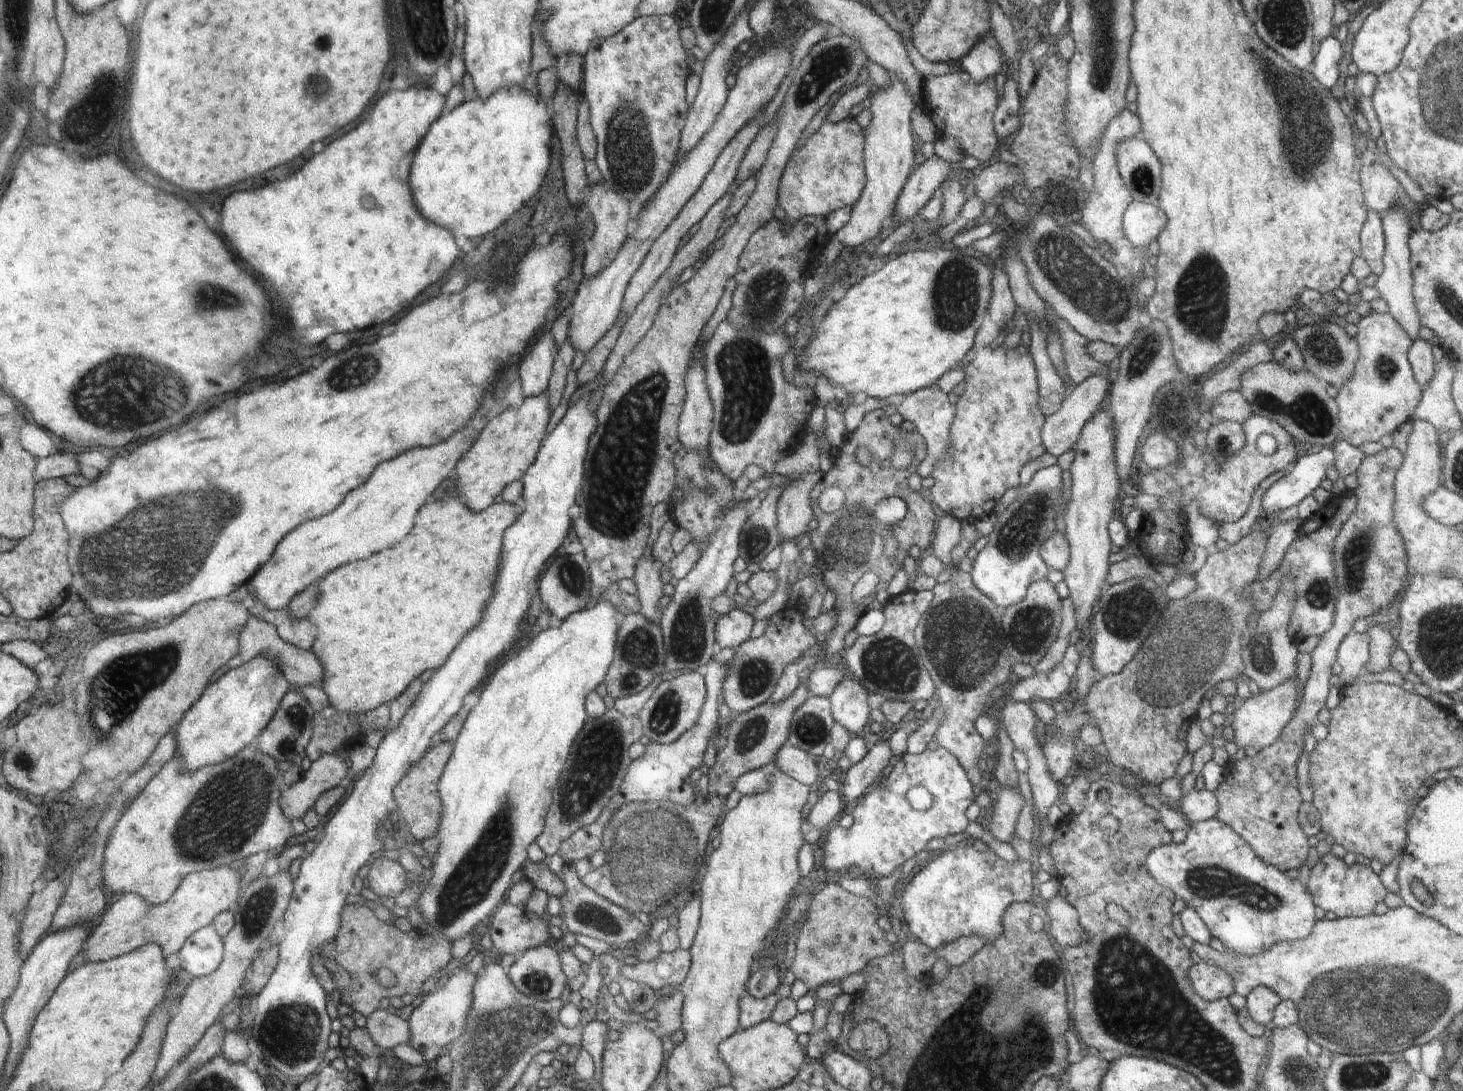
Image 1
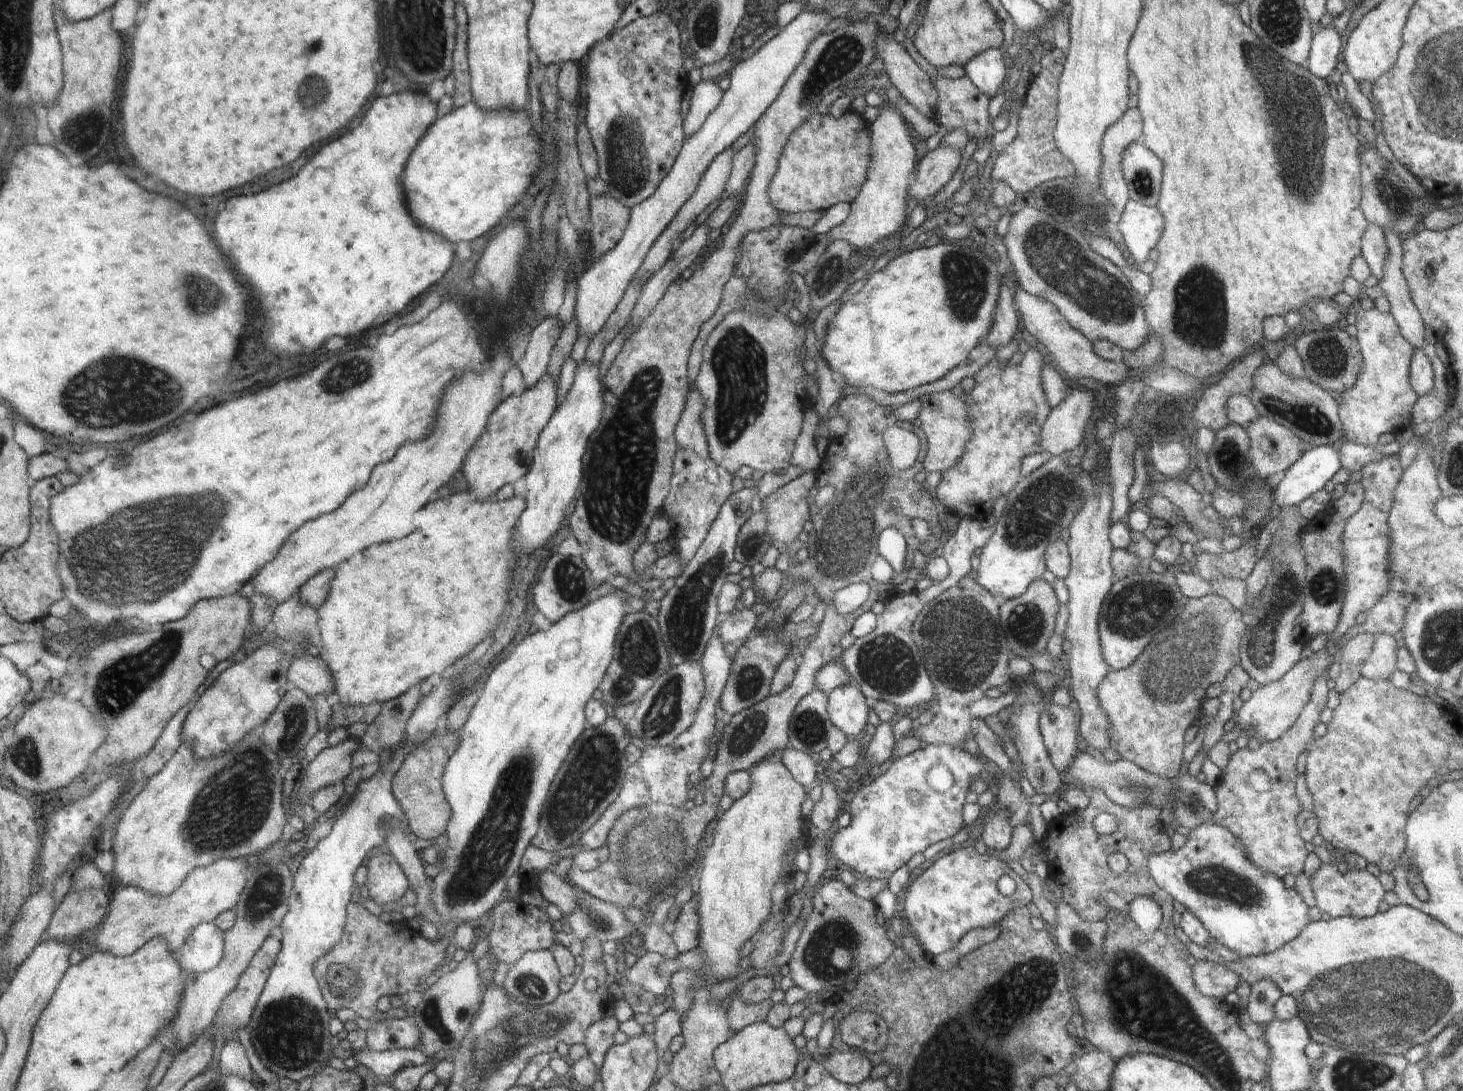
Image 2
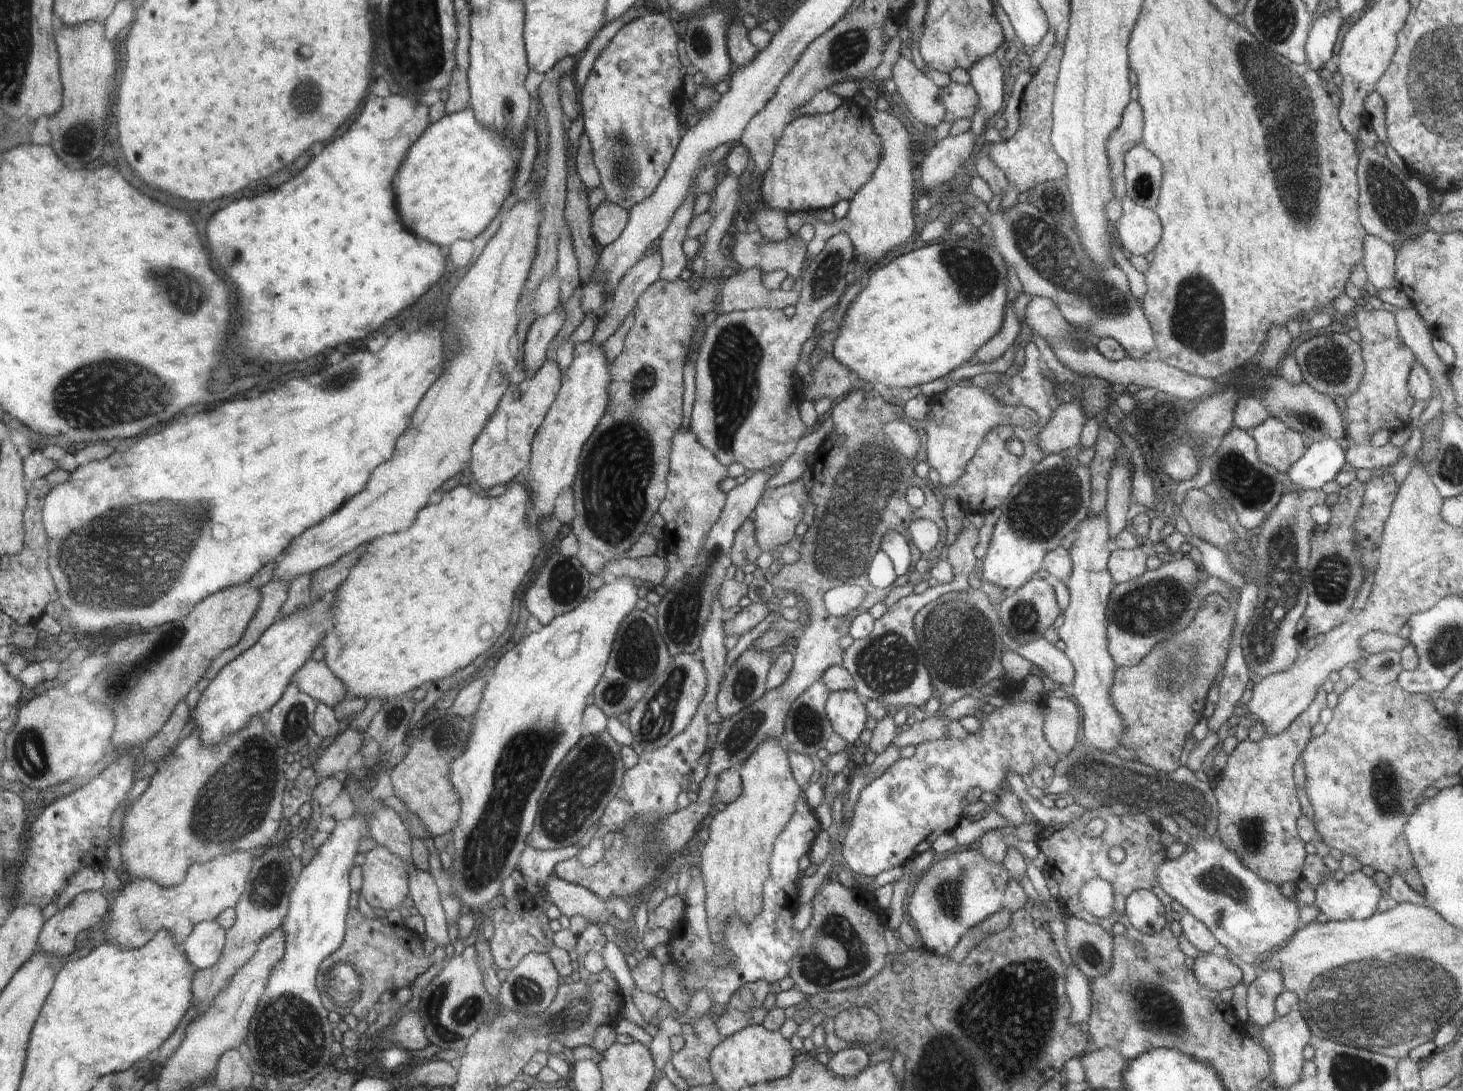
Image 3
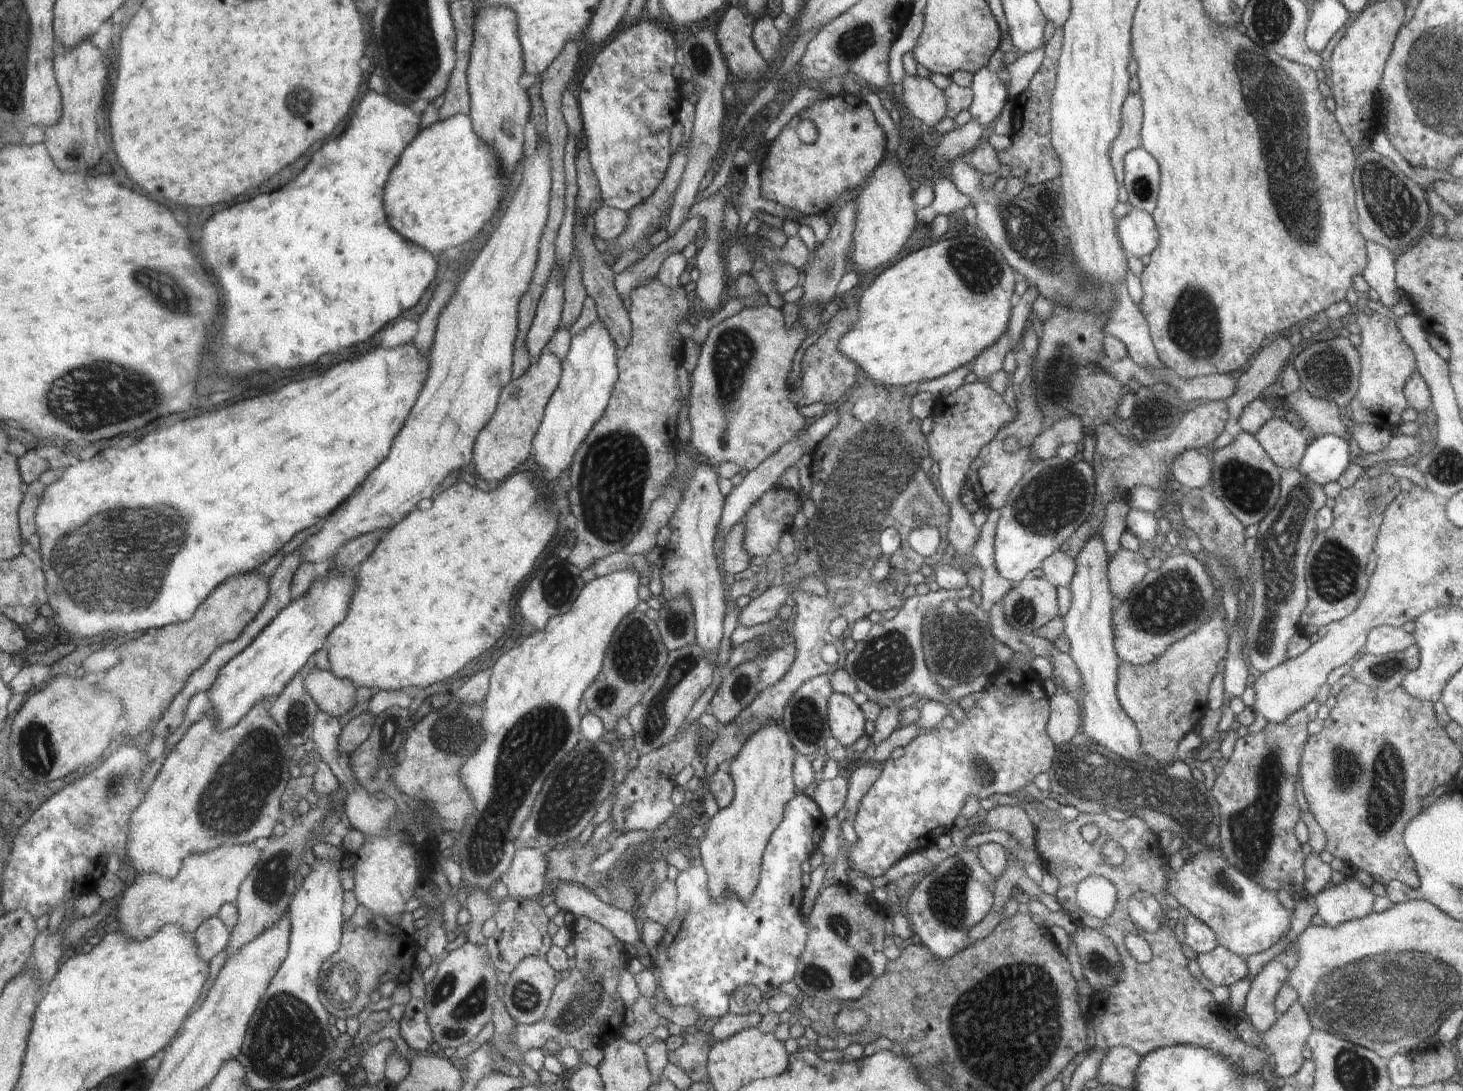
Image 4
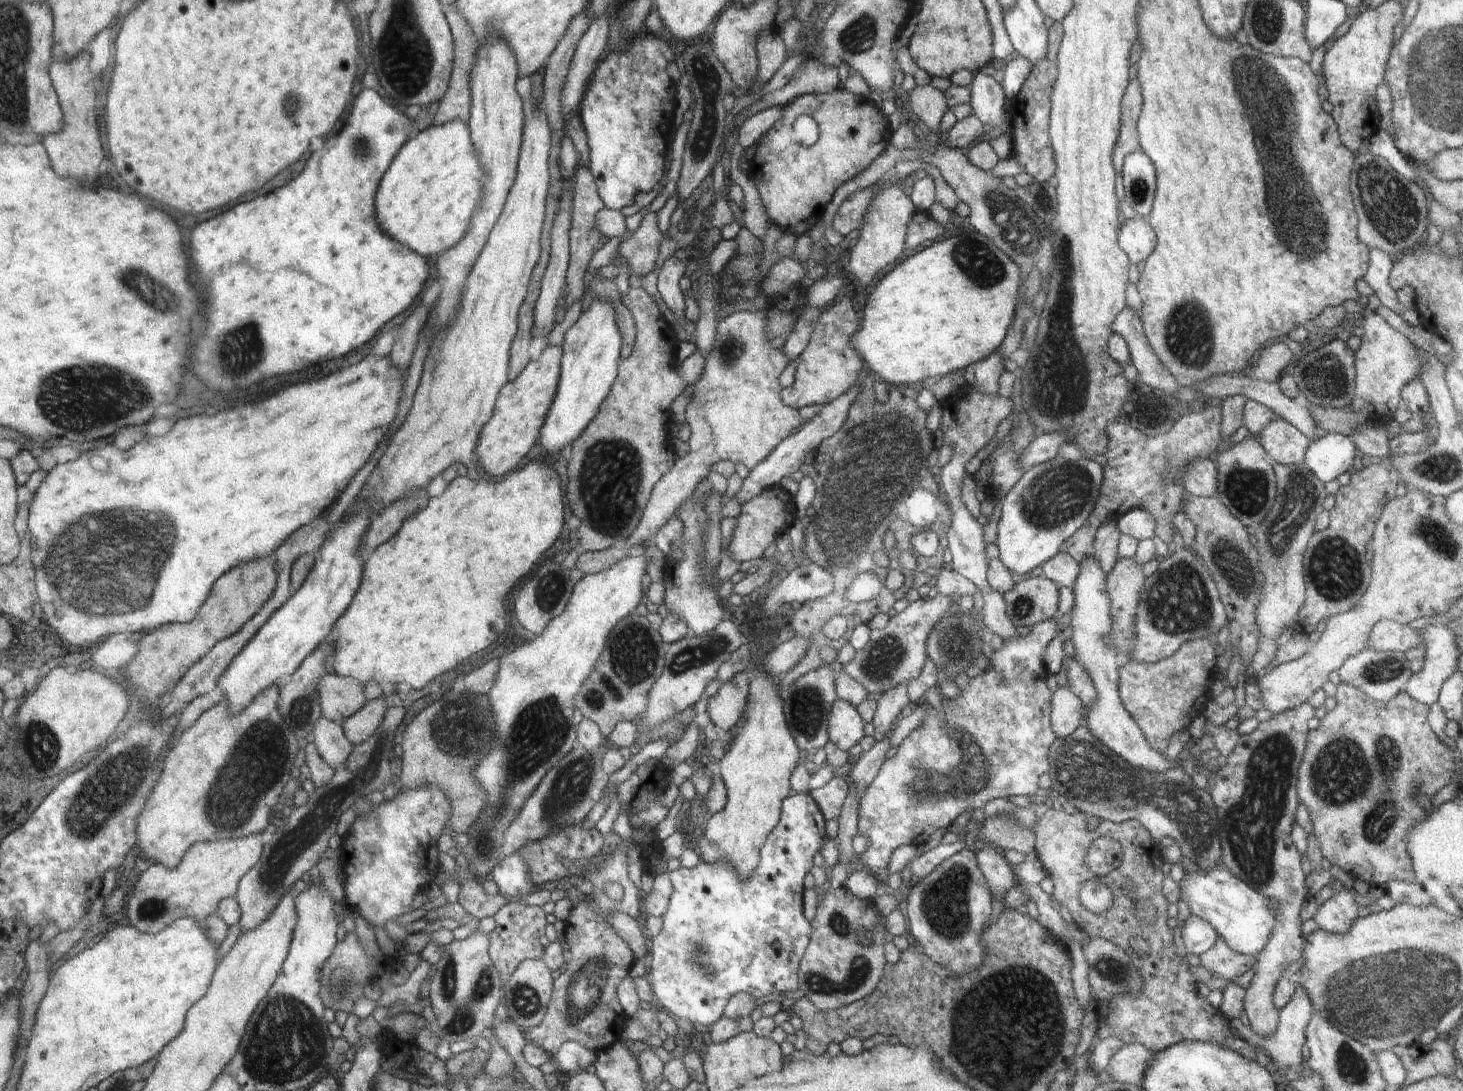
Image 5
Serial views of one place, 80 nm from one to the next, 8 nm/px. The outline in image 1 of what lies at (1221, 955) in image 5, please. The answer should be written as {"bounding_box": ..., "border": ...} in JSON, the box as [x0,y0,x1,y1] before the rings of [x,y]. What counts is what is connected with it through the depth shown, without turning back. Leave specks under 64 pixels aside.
{"bounding_box":[1188,961,1235,1002],"border":[[[1202,961],[1188,969],[1188,978],[1198,996],[1208,1002],[1227,999],[1235,992],[1231,976],[1226,971]]]}

